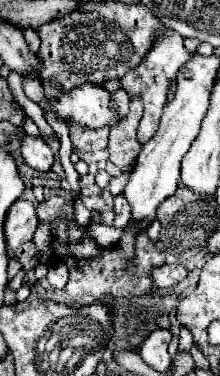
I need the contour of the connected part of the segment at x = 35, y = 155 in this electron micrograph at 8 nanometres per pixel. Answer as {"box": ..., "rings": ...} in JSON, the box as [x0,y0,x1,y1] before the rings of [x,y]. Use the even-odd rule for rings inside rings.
{"box":[21,137,53,173],"rings":[[[23,137],[21,139],[23,145],[21,145],[21,155],[25,159],[25,163],[29,167],[33,167],[35,171],[41,171],[41,173],[47,173],[53,165],[53,151],[49,149],[49,145],[39,137]]]}

